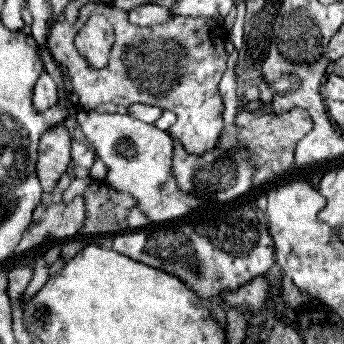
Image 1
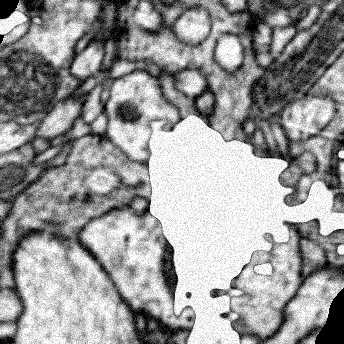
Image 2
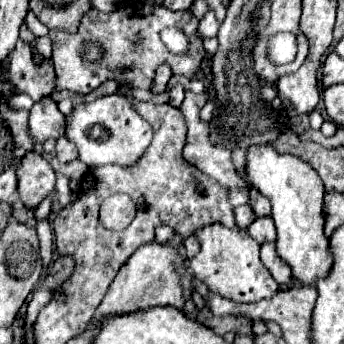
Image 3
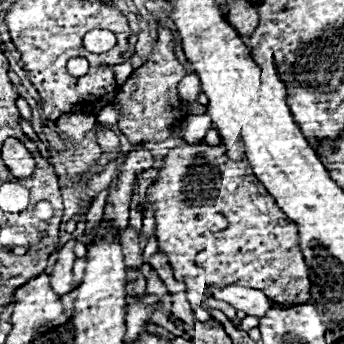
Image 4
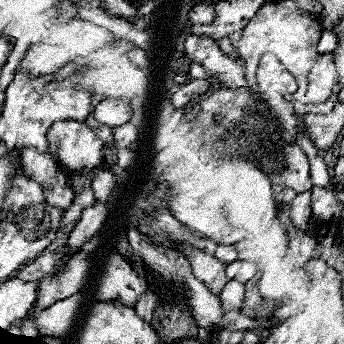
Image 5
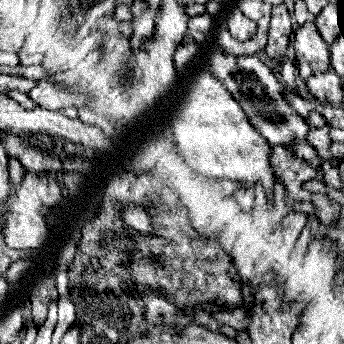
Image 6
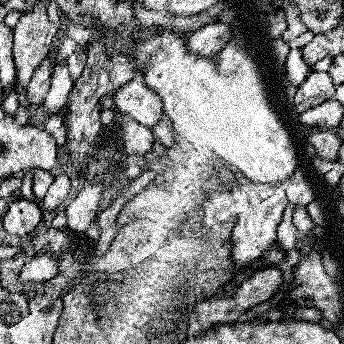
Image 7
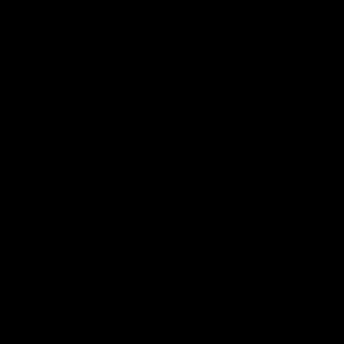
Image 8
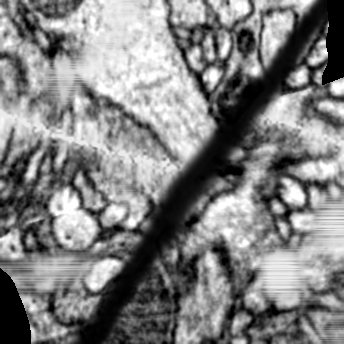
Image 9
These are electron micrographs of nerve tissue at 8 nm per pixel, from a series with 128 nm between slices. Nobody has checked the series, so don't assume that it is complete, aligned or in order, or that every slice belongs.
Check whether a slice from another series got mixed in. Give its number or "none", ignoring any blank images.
4

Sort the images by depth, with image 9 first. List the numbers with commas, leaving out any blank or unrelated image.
9, 7, 6, 5, 3, 2, 1

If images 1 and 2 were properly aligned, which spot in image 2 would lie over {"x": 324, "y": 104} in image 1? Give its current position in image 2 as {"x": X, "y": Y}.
{"x": 331, "y": 156}

